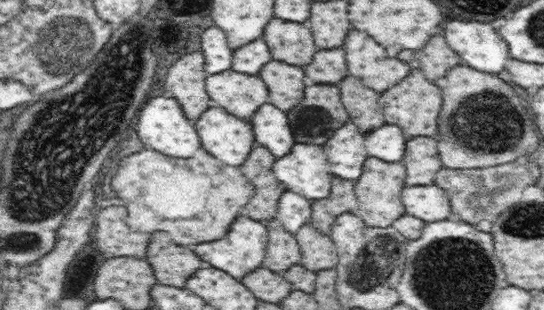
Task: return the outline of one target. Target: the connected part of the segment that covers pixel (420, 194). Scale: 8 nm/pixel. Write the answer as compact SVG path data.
M436 184L422 187L406 186L402 191L405 212L424 223L438 222L451 217L449 194Z

